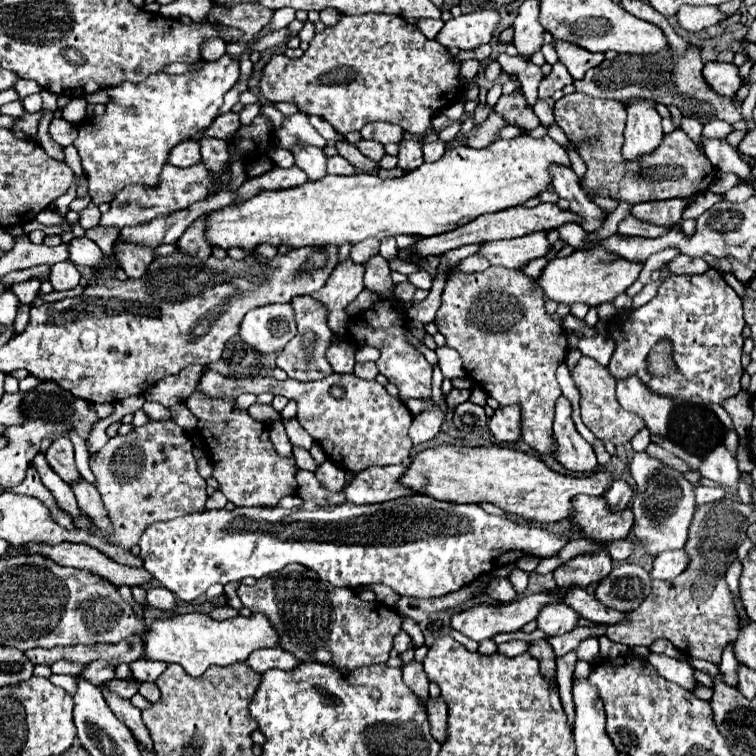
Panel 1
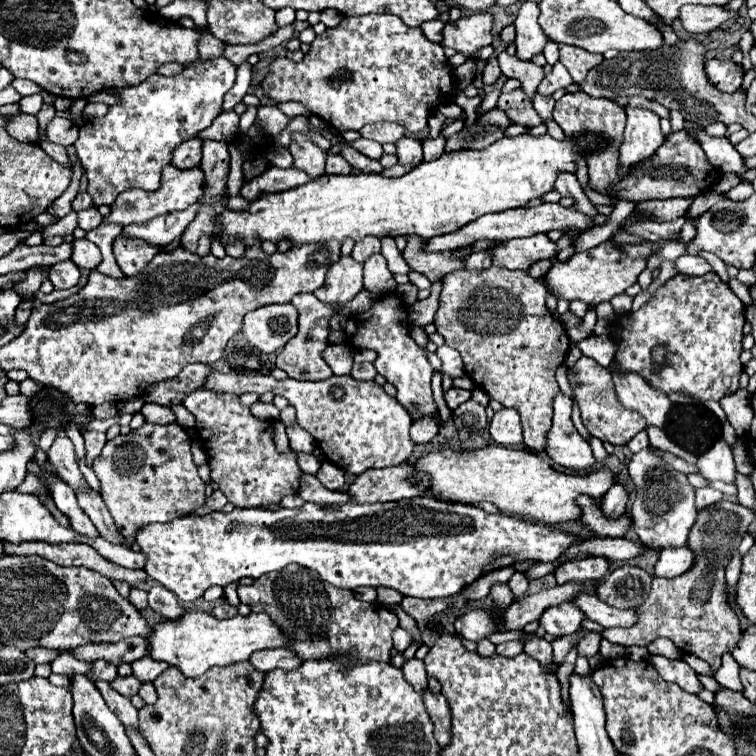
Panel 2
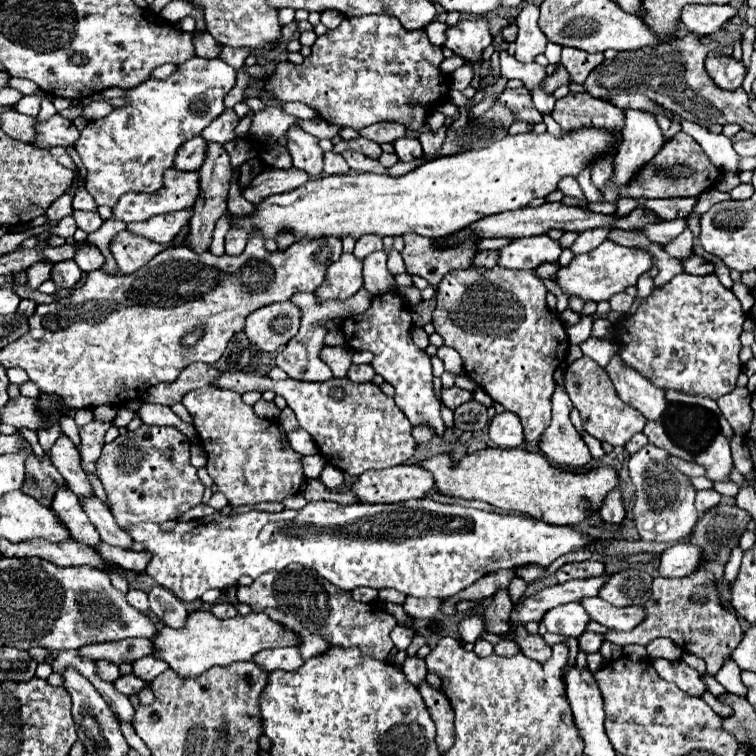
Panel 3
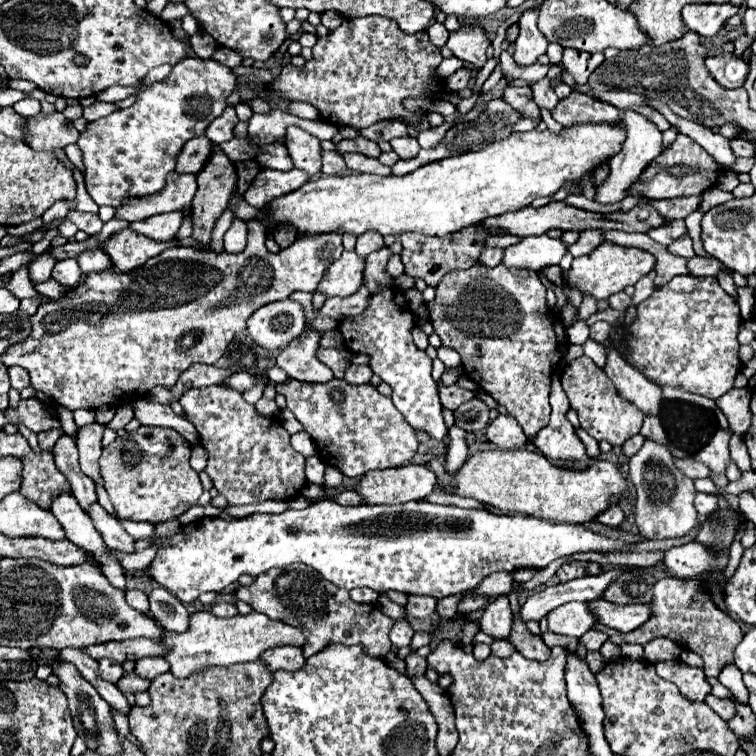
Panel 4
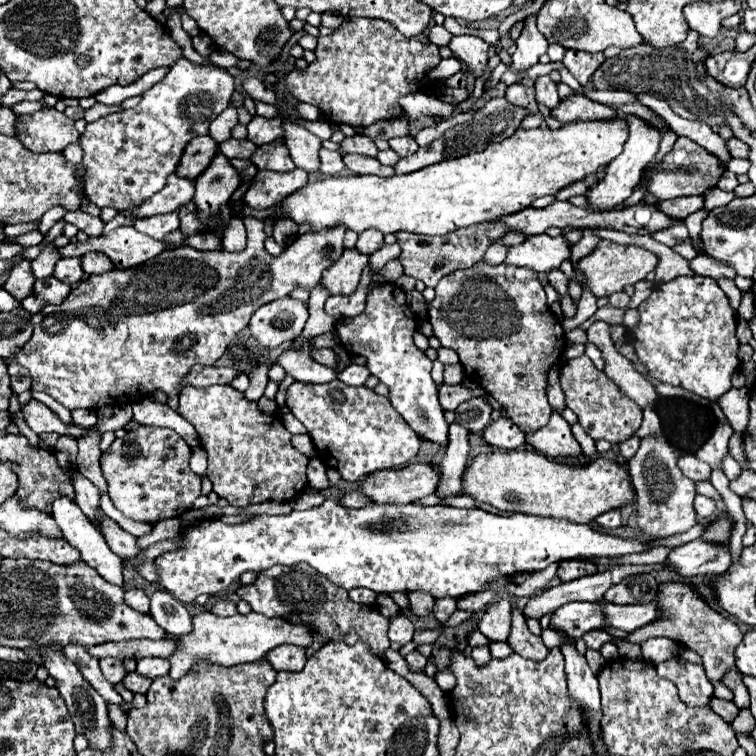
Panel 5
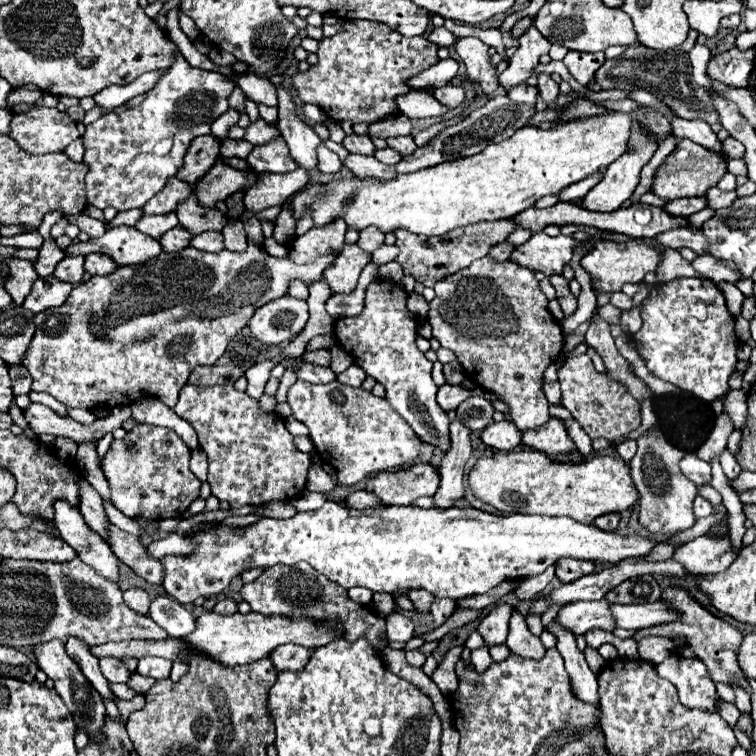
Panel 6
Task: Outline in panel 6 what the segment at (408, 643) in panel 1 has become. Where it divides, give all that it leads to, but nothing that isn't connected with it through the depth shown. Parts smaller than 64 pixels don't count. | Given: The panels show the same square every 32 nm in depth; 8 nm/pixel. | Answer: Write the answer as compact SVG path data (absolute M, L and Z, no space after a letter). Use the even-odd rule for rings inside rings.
M394 612L386 618L388 622L388 640L398 640L398 642L408 642L414 638L414 622L404 614L404 612Z

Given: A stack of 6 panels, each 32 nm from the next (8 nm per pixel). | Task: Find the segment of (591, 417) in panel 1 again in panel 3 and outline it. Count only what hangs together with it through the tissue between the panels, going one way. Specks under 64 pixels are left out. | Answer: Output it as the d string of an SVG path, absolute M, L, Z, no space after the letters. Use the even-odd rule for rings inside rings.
M588 356L578 358L574 364L566 368L564 376L566 376L566 392L572 404L578 408L584 430L590 436L598 438L600 442L608 442L612 446L624 446L634 434L642 432L646 418L618 398L608 372L602 366L598 366L594 360L590 360Z

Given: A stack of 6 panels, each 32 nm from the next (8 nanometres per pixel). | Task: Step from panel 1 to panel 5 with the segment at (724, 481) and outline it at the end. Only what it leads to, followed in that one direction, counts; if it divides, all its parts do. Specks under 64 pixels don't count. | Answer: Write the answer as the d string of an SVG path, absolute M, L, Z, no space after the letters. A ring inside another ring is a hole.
M730 424L716 426L712 438L696 452L696 458L710 464L712 468L722 468L722 460L728 456L728 438L734 434Z

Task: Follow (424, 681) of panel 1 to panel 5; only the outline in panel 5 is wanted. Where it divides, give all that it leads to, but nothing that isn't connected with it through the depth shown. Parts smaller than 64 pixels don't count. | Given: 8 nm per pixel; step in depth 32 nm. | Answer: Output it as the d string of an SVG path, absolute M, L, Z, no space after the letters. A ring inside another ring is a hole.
M414 650L414 652L410 652L406 656L406 662L408 662L408 666L410 666L412 672L424 672L424 668L428 664L428 658L424 658L418 650Z

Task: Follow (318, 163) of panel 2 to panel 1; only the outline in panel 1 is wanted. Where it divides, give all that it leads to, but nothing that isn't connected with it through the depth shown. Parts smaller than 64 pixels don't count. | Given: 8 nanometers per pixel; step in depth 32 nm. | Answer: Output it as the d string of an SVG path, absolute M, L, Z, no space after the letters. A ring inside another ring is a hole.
M294 146L292 154L296 158L296 166L300 166L310 180L320 180L326 172L326 156L322 152L322 148L312 148L312 146Z

